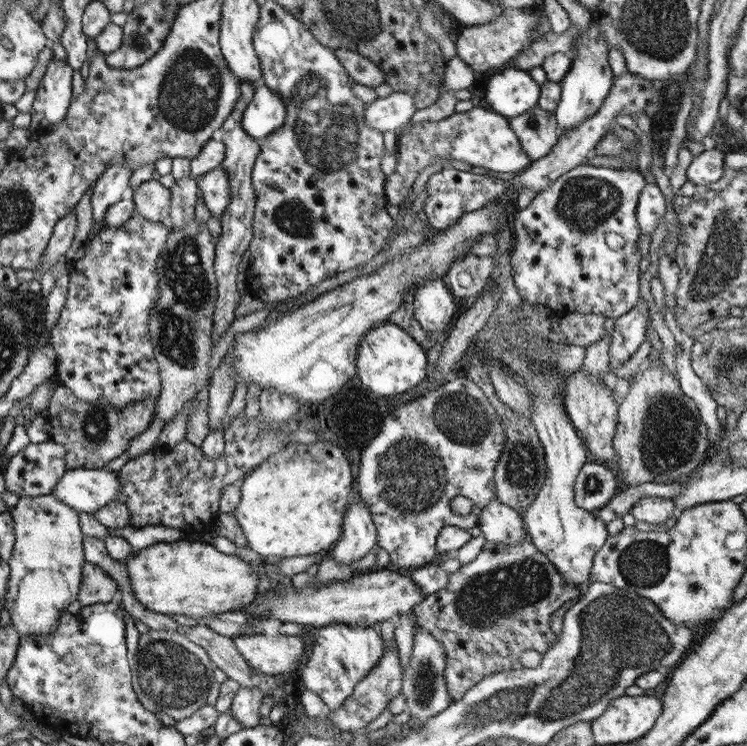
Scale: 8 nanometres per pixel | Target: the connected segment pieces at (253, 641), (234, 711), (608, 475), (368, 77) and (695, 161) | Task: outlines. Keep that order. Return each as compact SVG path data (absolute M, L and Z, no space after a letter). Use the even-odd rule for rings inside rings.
M280 633L263 635L232 635L229 637L235 648L239 651L243 662L259 674L274 677L295 673L297 663L303 652L305 644L299 635L281 635Z
M257 687L239 689L231 700L229 713L241 727L255 727L258 725L258 711L263 698L264 694Z
M602 463L583 464L576 476L574 503L583 510L595 512L617 493L615 475Z
M335 49L332 53L353 83L372 89L384 83L384 74L378 69L378 66L359 53L347 49Z
M719 149L699 150L694 153L688 164L685 177L699 190L707 189L707 185L717 182L726 170L723 166L724 153Z

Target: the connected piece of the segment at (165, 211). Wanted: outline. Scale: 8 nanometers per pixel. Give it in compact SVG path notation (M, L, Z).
M147 180L141 182L133 190L134 213L149 222L159 222L165 226L170 226L169 221L169 190L163 188L158 181Z

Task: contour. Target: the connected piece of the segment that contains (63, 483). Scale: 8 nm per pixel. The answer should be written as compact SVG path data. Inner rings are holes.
M74 469L65 470L65 473L60 476L56 485L52 488L53 496L76 510L77 512L86 512L94 514L102 506L115 501L115 496L120 489L118 474L115 472L107 472L107 470L85 470Z

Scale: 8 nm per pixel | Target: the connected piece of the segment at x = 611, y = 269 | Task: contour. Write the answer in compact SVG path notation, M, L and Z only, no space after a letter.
M586 164L577 165L574 169L561 174L551 186L547 186L543 192L539 192L525 206L523 210L514 209L510 219L513 237L513 250L511 250L511 278L516 291L525 302L525 304L539 304L547 306L557 319L561 319L569 314L603 314L605 318L617 319L622 314L629 312L630 308L636 305L639 298L639 261L641 256L637 250L639 226L635 217L635 208L637 208L638 197L641 190L645 187L644 178L635 170L614 169L601 166L591 166Z

